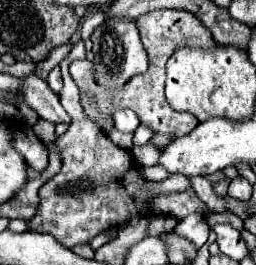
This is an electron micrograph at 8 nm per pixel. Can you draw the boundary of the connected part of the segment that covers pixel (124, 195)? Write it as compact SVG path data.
M83 42L75 44L69 58L63 60L61 74L63 74L63 88L59 92L63 108L71 114L73 124L63 136L55 138L55 146L61 154L61 172L45 182L39 190L41 204L37 214L29 220L29 230L45 232L55 236L63 246L71 248L75 244L87 244L89 238L97 236L105 226L123 226L131 216L137 214L151 214L153 208L159 208L161 214L177 216L179 220L201 212L205 216L213 214L211 208L195 194L195 192L175 192L175 194L159 194L153 196L149 192L141 192L141 182L145 180L131 154L119 146L115 146L89 118L85 118L83 108L79 104L79 88L73 82L71 74L67 72L69 62L73 58L83 58L85 48Z

